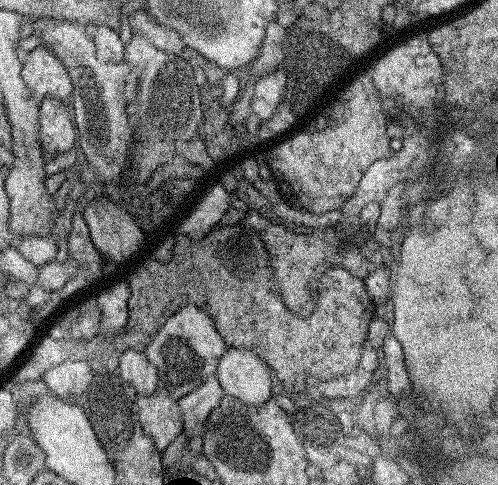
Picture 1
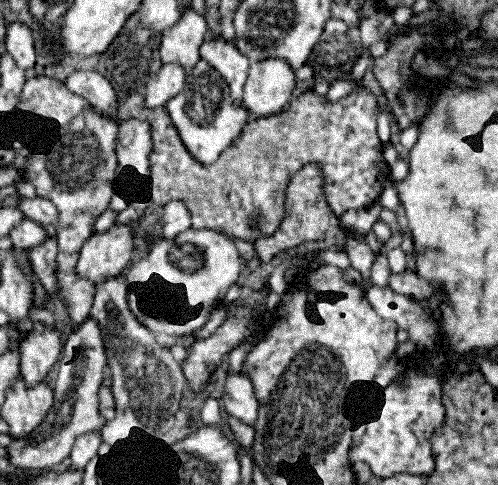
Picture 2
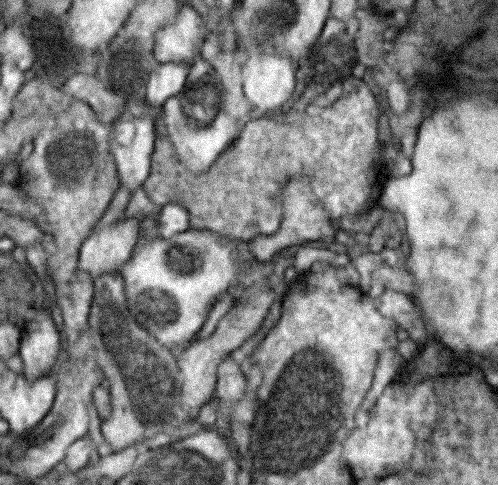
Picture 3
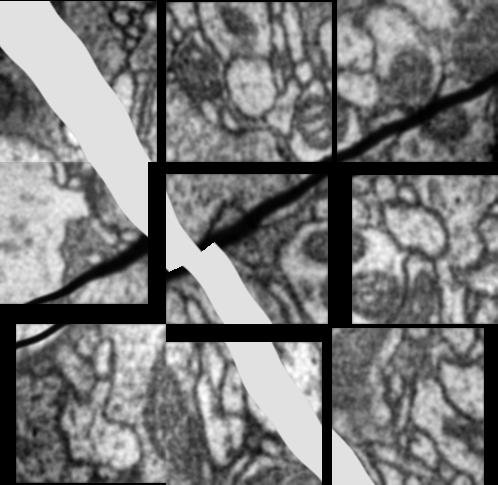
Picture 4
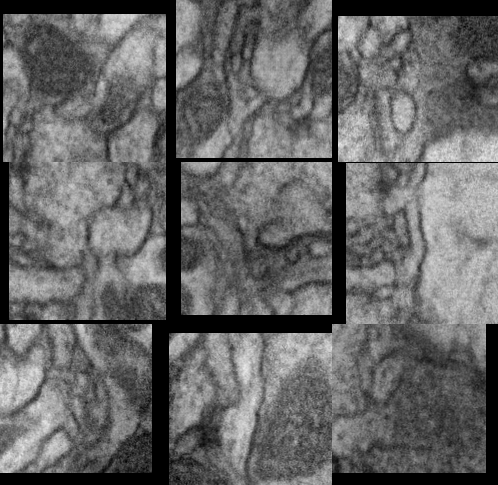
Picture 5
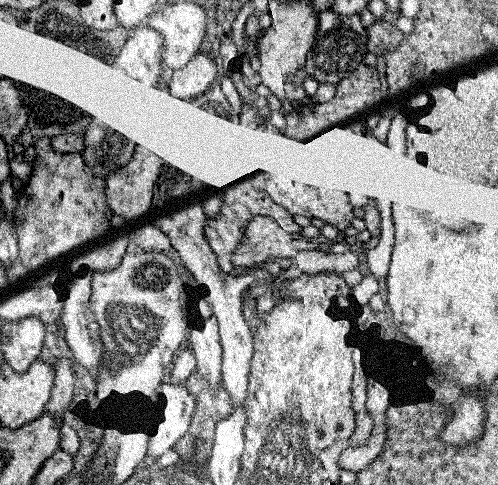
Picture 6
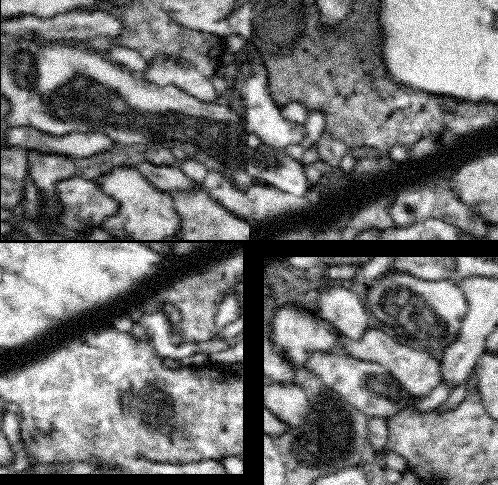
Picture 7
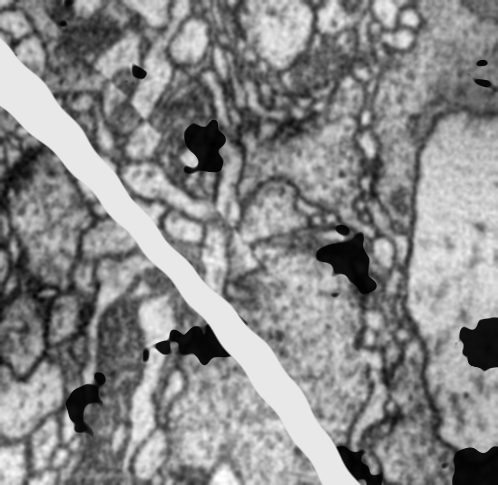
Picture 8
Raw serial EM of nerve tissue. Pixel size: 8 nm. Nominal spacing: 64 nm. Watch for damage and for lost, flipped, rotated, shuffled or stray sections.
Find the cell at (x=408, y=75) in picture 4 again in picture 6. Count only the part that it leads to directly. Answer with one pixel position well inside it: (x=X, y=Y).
(x=111, y=140)

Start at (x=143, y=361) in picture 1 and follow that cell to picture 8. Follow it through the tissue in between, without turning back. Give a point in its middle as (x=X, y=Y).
(x=190, y=44)

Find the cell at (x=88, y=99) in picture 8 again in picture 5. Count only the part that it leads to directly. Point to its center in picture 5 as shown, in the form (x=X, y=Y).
(x=80, y=108)

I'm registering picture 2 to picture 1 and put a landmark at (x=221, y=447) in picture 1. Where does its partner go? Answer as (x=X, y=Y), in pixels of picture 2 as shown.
(x=250, y=19)

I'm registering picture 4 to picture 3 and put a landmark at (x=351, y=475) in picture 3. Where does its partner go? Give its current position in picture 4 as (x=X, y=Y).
(x=130, y=475)

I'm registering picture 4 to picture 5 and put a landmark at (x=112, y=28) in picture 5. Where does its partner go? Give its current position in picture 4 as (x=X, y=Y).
(x=426, y=9)

